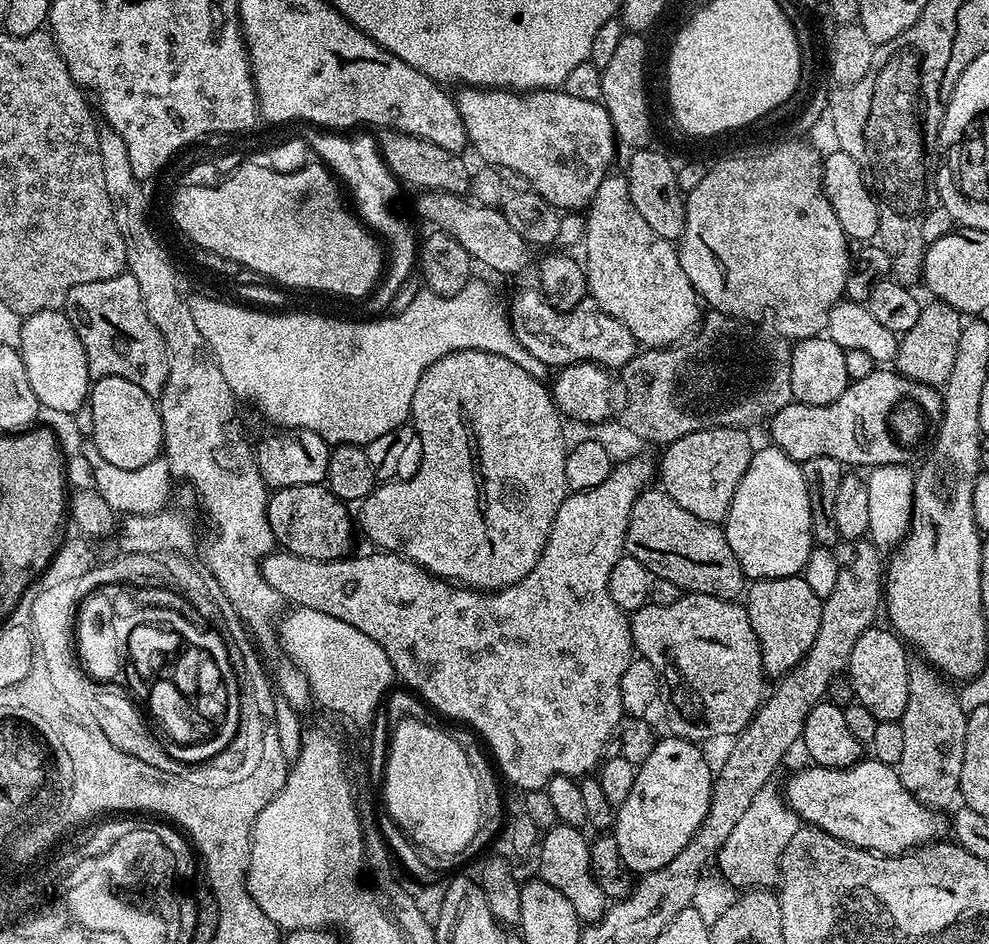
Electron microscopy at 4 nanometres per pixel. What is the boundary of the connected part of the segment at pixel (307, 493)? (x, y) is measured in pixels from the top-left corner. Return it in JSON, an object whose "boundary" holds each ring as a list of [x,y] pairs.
{"boundary":[[[307,484],[306,486],[290,486],[289,488],[275,489],[268,497],[268,521],[270,522],[270,530],[274,534],[277,545],[285,552],[293,552],[295,556],[301,556],[307,560],[338,560],[347,557],[353,551],[352,548],[352,528],[354,532],[354,520],[348,517],[349,505],[345,501],[340,500],[334,493],[329,492],[324,484]]]}

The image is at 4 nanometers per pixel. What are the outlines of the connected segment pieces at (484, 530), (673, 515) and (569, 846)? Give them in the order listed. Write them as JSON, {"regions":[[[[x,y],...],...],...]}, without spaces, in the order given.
{"regions":[[[[460,349],[438,358],[422,374],[417,389],[414,391],[410,423],[422,442],[422,458],[418,470],[409,480],[384,482],[373,488],[372,493],[359,505],[359,531],[361,528],[376,543],[373,545],[377,549],[395,552],[419,564],[421,568],[427,568],[432,575],[459,582],[465,588],[477,590],[509,588],[511,584],[516,584],[522,578],[526,578],[530,570],[534,570],[548,541],[554,518],[562,502],[570,494],[566,482],[568,448],[566,443],[564,444],[564,428],[560,425],[560,420],[562,421],[562,413],[557,408],[556,401],[552,399],[552,393],[546,387],[545,381],[532,377],[509,358],[500,357],[498,353],[483,352],[480,349]]],[[[645,490],[636,500],[630,514],[630,522],[626,530],[624,547],[627,555],[638,558],[642,566],[646,566],[653,577],[660,577],[674,582],[685,593],[697,592],[710,594],[723,600],[736,600],[745,591],[746,577],[738,558],[734,558],[734,550],[730,550],[730,542],[724,536],[723,527],[708,524],[702,518],[694,518],[690,510],[682,510],[674,498],[670,498],[663,490]]],[[[559,822],[547,829],[538,844],[538,853],[540,852],[538,876],[550,886],[554,886],[554,889],[558,890],[574,906],[574,911],[582,922],[595,922],[601,920],[605,914],[606,897],[602,894],[598,882],[594,882],[594,874],[590,866],[590,840],[589,837],[584,837],[584,834],[579,828],[572,828],[569,824]]]]}

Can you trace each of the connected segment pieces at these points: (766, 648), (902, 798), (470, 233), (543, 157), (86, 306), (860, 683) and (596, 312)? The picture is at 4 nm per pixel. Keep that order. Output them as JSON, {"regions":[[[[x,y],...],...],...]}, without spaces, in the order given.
{"regions":[[[[800,574],[753,580],[747,585],[747,596],[750,626],[754,626],[754,634],[760,643],[765,673],[772,678],[784,676],[802,663],[810,646],[814,646],[822,622],[822,601],[810,586],[806,586]]],[[[871,758],[861,759],[850,768],[808,766],[805,772],[789,778],[786,803],[805,825],[815,825],[834,838],[853,844],[855,848],[866,848],[869,852],[880,853],[881,856],[899,856],[931,844],[934,838],[939,837],[936,835],[946,828],[946,820],[940,817],[943,815],[939,811],[921,804],[908,793],[906,786],[902,786],[900,773],[893,765]]],[[[424,190],[419,195],[416,200],[417,214],[429,220],[439,231],[452,235],[477,265],[485,264],[496,272],[520,272],[527,266],[530,245],[498,208],[488,208],[448,192]]],[[[464,86],[459,90],[461,92],[454,96],[456,108],[464,120],[469,145],[481,161],[509,173],[517,172],[522,179],[532,183],[528,183],[531,191],[556,210],[580,210],[590,204],[598,186],[609,175],[618,149],[616,131],[612,129],[610,114],[603,103],[574,98],[562,90],[551,88],[520,91]]],[[[122,275],[106,278],[102,282],[86,282],[74,286],[64,300],[63,311],[70,318],[78,338],[82,338],[82,346],[86,350],[88,375],[93,381],[107,376],[126,378],[126,382],[134,382],[134,386],[142,386],[150,397],[159,397],[168,381],[168,347],[154,322],[150,322],[150,314],[146,314],[146,306],[142,302],[142,290],[138,290],[138,282],[133,276]]],[[[870,627],[866,630],[866,634],[862,634],[862,638],[858,638],[857,644],[854,645],[854,654],[850,654],[848,659],[846,676],[852,679],[852,692],[856,695],[853,697],[862,706],[866,706],[870,714],[874,714],[876,721],[899,722],[904,716],[908,701],[909,649],[895,631],[880,627]]],[[[520,292],[512,300],[510,319],[517,341],[552,370],[585,362],[598,364],[609,370],[620,370],[638,355],[638,343],[634,334],[618,318],[604,313],[593,302],[581,302],[577,308],[567,310],[544,306],[541,312],[528,316],[528,296]]]]}

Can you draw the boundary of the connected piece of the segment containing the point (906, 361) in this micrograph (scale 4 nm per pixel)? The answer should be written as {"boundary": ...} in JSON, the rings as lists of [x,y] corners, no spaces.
{"boundary":[[[942,300],[925,303],[918,314],[918,322],[899,337],[900,349],[896,352],[895,371],[920,384],[943,386],[948,383],[950,370],[954,370],[954,358],[958,354],[958,338],[962,327],[961,313]]]}

